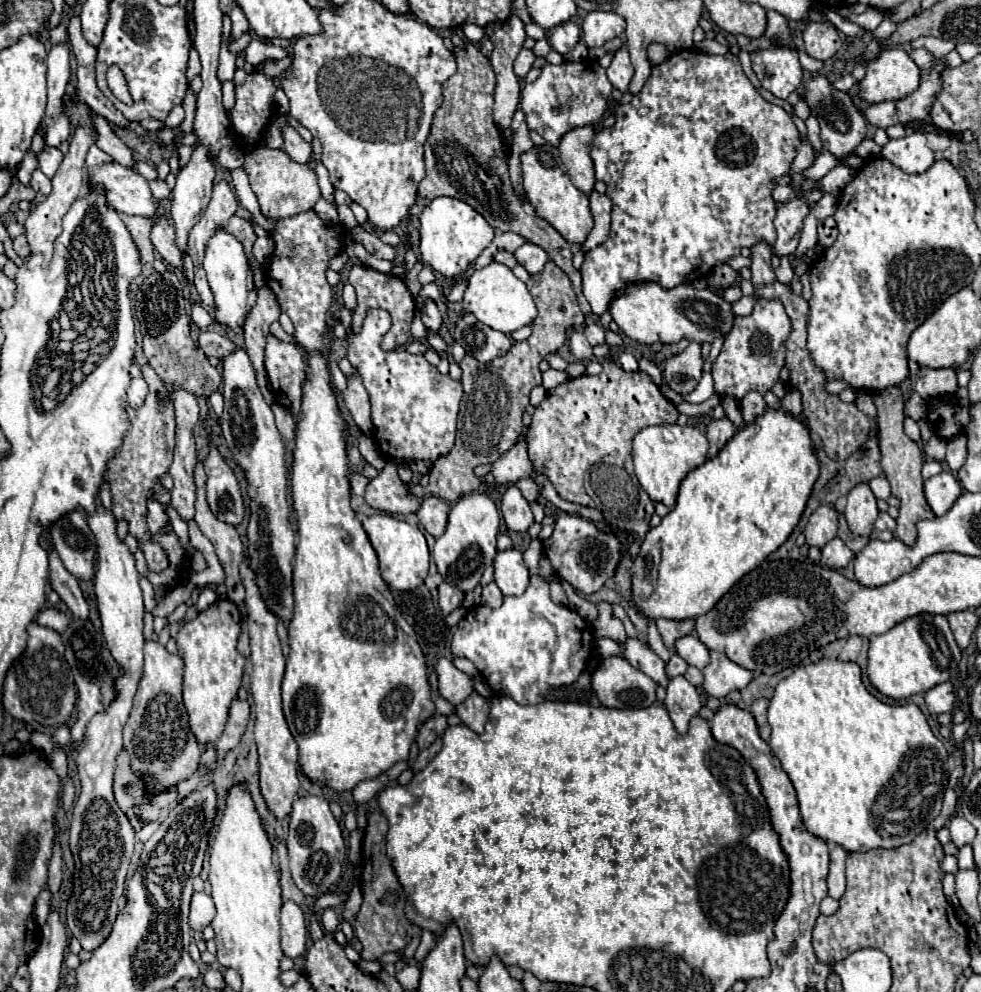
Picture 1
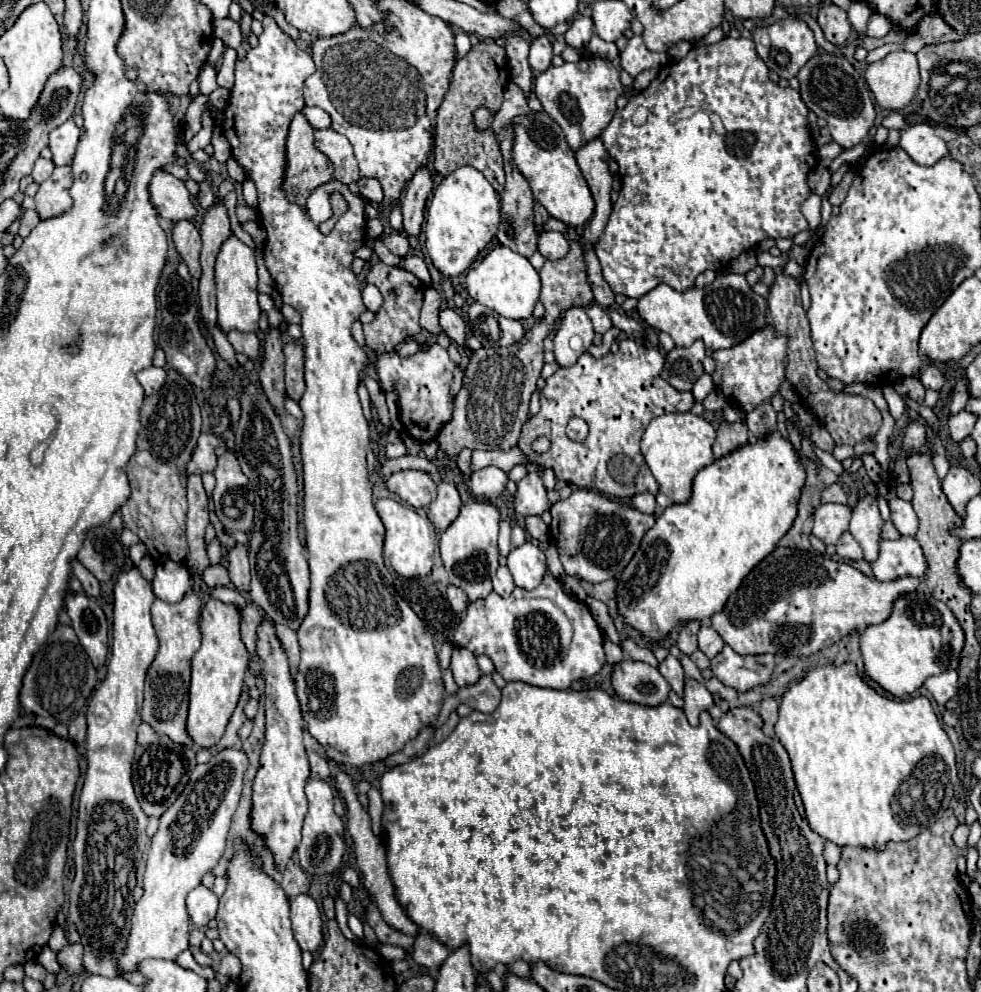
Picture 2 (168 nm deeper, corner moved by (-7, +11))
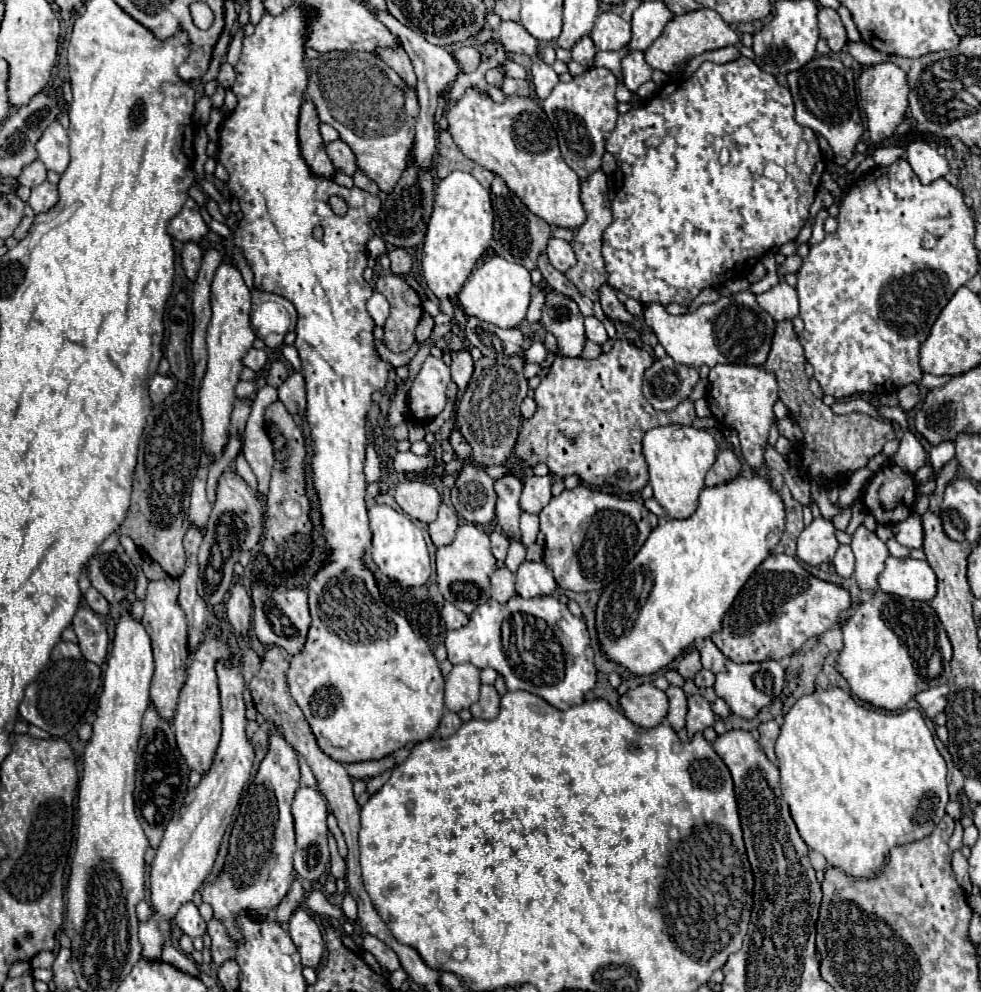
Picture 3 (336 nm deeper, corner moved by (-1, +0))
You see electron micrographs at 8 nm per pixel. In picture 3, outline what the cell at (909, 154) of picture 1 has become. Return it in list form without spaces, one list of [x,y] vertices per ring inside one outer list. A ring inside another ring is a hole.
[[[916,140],[916,142],[908,144],[906,158],[922,184],[930,184],[930,182],[946,176],[946,172],[950,170],[948,160],[944,156],[940,156],[938,150],[934,146],[930,146],[928,142]]]

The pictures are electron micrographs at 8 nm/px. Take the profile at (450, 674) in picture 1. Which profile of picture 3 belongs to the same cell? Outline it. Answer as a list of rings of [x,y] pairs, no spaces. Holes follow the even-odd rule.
[[[456,664],[446,680],[446,706],[452,712],[470,708],[480,694],[480,670],[472,664]]]

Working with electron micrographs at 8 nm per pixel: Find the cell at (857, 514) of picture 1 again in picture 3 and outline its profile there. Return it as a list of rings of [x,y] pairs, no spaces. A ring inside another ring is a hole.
[[[864,524],[858,526],[858,530],[852,534],[850,548],[856,556],[856,570],[854,578],[860,586],[860,590],[868,590],[878,586],[876,578],[884,570],[884,560],[888,558],[886,544]]]

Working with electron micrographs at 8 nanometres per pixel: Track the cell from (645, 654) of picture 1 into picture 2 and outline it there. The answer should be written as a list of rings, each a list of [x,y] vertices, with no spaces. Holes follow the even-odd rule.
[[[670,655],[664,663],[660,663],[658,671],[660,671],[660,673],[662,673],[662,677],[670,683],[672,691],[674,691],[678,697],[682,697],[682,691],[684,691],[684,679],[686,679],[686,675],[684,675],[684,669],[682,669],[680,661],[678,661],[676,657],[672,657],[672,655]]]

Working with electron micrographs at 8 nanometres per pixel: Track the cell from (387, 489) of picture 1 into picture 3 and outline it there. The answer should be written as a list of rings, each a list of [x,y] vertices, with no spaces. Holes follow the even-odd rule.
[[[426,480],[400,482],[396,486],[394,500],[408,516],[412,516],[424,524],[430,524],[436,518],[438,506],[442,502],[438,490]]]

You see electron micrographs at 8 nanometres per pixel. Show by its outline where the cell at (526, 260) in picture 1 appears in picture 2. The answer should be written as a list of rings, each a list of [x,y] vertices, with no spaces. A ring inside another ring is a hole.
[[[546,231],[538,237],[538,251],[546,259],[562,259],[568,255],[568,249],[570,249],[570,241],[568,241],[566,233]]]

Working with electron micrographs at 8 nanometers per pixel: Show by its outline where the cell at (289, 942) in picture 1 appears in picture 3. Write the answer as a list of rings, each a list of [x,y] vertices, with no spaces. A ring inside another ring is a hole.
[[[296,908],[294,914],[290,916],[288,930],[290,930],[294,946],[298,948],[302,956],[302,966],[316,968],[324,952],[324,940],[316,922],[306,914],[304,908]]]

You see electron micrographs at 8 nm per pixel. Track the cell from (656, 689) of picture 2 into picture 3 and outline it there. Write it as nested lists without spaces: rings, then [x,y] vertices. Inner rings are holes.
[[[646,682],[622,694],[620,706],[630,722],[642,728],[654,728],[668,712],[668,698],[660,688]]]

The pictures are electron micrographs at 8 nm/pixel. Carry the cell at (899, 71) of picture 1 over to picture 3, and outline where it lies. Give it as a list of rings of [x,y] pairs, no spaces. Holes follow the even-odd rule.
[[[884,62],[884,64],[864,68],[858,86],[860,86],[860,96],[862,96],[862,106],[868,118],[870,138],[872,142],[878,144],[890,138],[894,128],[904,120],[904,114],[908,108],[908,76],[900,66],[892,62]]]

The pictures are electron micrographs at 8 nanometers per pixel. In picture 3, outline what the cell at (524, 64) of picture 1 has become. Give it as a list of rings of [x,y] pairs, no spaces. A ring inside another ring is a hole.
[[[536,58],[532,62],[530,78],[534,82],[534,88],[536,88],[536,94],[540,100],[544,100],[550,94],[550,90],[558,84],[558,74],[552,70],[552,66],[544,64],[540,58]]]

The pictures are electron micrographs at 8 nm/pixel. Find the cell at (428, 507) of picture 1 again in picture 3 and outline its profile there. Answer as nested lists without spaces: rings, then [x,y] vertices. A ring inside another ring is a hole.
[[[440,504],[438,518],[428,524],[428,534],[434,546],[444,546],[454,540],[454,532],[458,528],[458,512],[450,504]]]

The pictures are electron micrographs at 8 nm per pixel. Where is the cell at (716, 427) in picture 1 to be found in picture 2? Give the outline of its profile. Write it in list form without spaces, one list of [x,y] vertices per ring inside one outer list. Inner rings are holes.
[[[722,423],[718,427],[718,437],[714,441],[714,457],[726,457],[738,447],[748,443],[748,427],[746,423]]]

